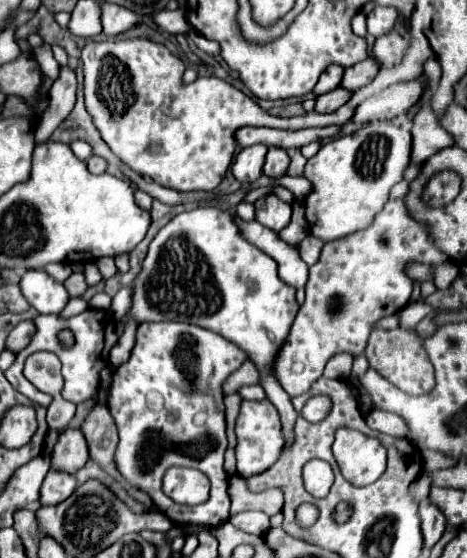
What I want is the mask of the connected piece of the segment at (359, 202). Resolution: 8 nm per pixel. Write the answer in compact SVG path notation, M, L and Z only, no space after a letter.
M388 121L362 125L356 133L322 145L320 151L308 159L304 169L304 175L314 187L304 201L310 235L322 241L334 241L368 227L374 215L388 201L390 189L402 179L410 161L410 145L410 131L404 131Z

